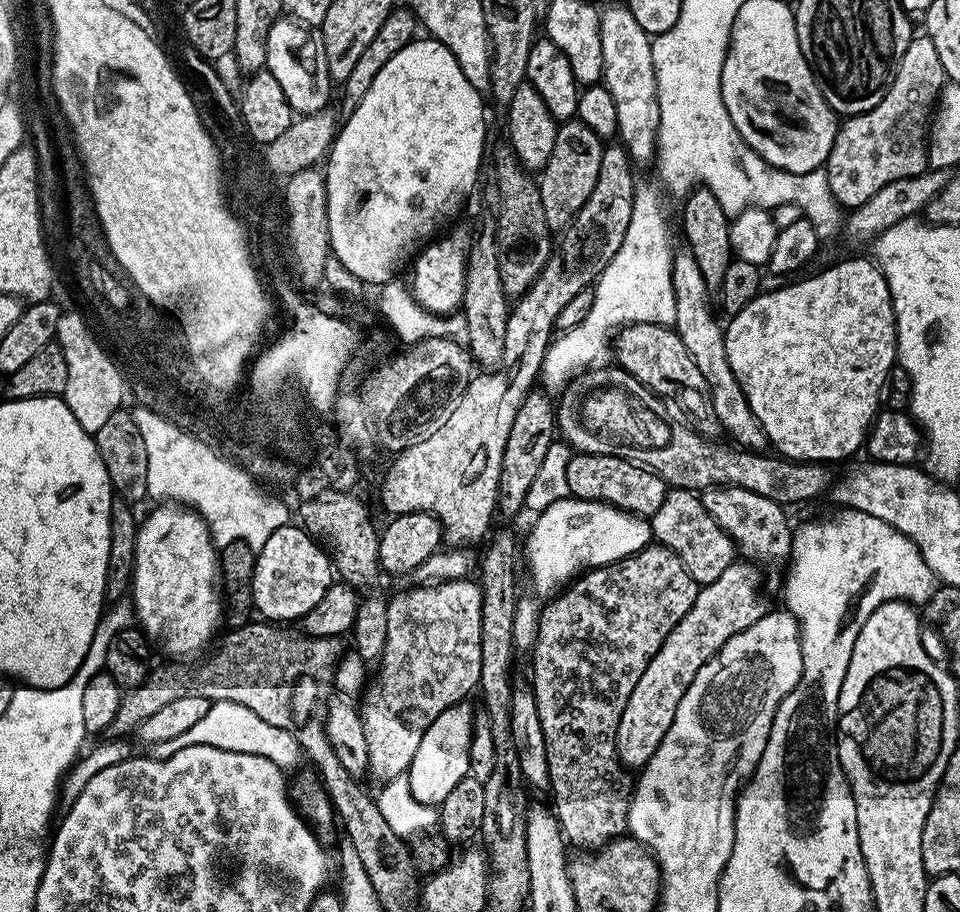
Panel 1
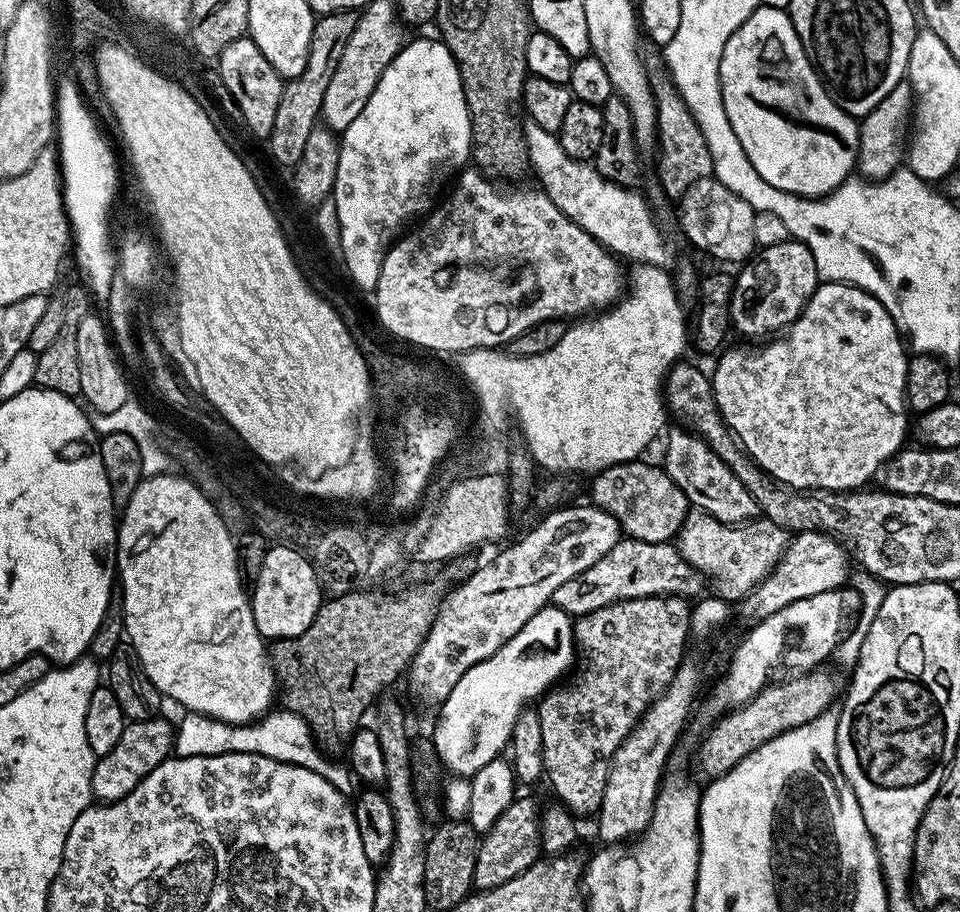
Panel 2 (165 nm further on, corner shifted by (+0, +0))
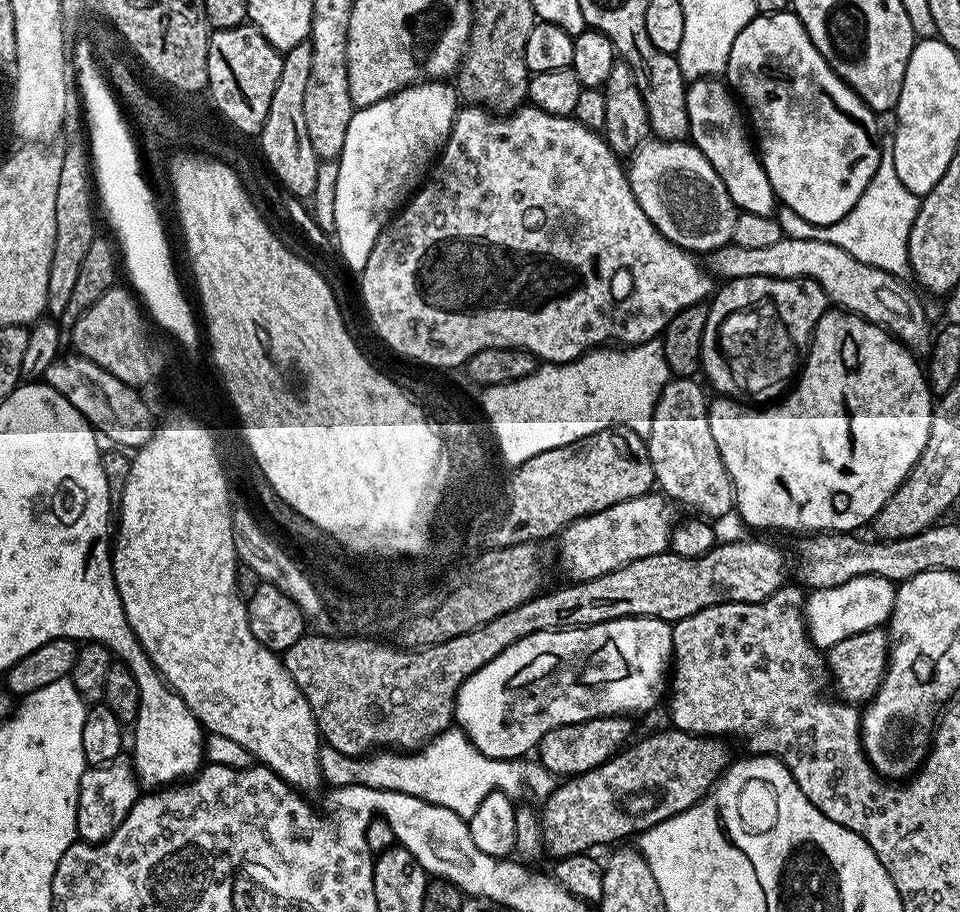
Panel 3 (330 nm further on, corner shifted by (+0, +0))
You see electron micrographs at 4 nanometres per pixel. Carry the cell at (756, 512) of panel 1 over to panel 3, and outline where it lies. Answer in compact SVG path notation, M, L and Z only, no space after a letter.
M669 379L668 385L662 390L654 406L654 418L650 422L650 434L646 439L659 491L677 505L685 504L696 511L693 513L704 518L712 518L710 516L724 516L728 511L731 513L736 507L736 495L732 489L730 474L722 462L722 454L718 454L718 446L714 446L714 434L710 434L710 400L709 397L704 397L704 392L706 393L705 385L699 379Z

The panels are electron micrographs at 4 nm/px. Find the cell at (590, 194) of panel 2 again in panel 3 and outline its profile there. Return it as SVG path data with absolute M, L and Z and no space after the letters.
M784 237L771 246L757 249L727 244L707 253L704 265L713 277L725 281L740 277L762 280L766 277L779 280L806 277L808 280L815 280L835 307L884 327L911 351L925 353L931 349L932 325L928 322L921 300L903 285L904 282L899 277L888 271L878 270L868 263L859 262L833 243L822 242L821 239Z

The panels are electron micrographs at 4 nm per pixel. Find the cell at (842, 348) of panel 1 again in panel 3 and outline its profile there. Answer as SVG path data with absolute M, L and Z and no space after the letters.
M829 310L822 314L822 318L818 318L818 326L812 332L811 341L807 345L798 379L783 399L771 406L749 406L732 398L713 399L708 405L710 434L714 434L714 446L718 446L718 454L722 454L722 462L730 474L730 482L736 495L735 511L740 512L741 518L752 528L773 528L776 532L803 533L805 530L811 530L816 534L837 532L852 534L860 530L856 528L862 527L863 524L864 527L871 525L882 510L882 506L886 506L888 499L899 490L910 470L918 462L926 446L926 438L930 434L934 396L929 389L925 369L915 358L917 359L884 327L872 324L852 312Z

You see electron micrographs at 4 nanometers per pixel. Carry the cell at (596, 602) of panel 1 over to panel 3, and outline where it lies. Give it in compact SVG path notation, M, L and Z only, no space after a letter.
M627 715L603 716L577 724L563 724L545 734L538 745L538 763L546 771L560 778L581 776L599 764L606 763L611 756L616 755L625 747L628 735L632 732L632 724Z

